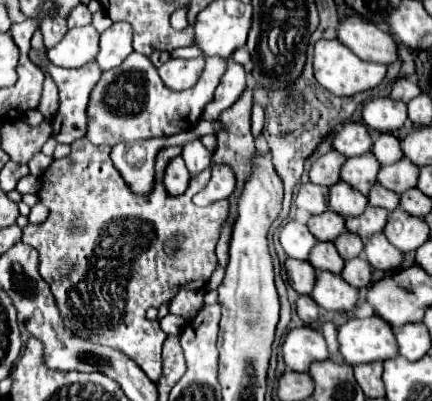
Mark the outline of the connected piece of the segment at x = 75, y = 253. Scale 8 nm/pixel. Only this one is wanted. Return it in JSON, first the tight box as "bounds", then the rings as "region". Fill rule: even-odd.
{"bounds":[23,138,229,384],"region":[[[87,138],[75,140],[71,144],[71,154],[61,160],[53,160],[53,164],[41,176],[39,200],[51,210],[49,218],[43,224],[27,224],[23,228],[23,244],[29,244],[39,252],[39,274],[49,284],[55,302],[59,306],[61,318],[67,328],[73,328],[81,338],[123,350],[131,360],[139,364],[139,368],[153,380],[155,384],[161,378],[161,346],[167,334],[161,330],[159,322],[151,322],[145,318],[145,310],[149,306],[167,304],[181,288],[205,288],[213,270],[217,268],[215,244],[219,240],[219,228],[227,218],[229,204],[227,200],[215,202],[207,208],[199,208],[191,202],[191,198],[207,184],[211,176],[211,168],[191,176],[189,188],[181,196],[169,196],[163,188],[163,172],[171,158],[181,154],[179,146],[165,148],[157,154],[155,164],[155,182],[149,194],[133,194],[125,184],[123,176],[113,168],[109,158],[109,146],[93,146]],[[73,220],[81,220],[81,234],[71,234],[69,226]],[[173,234],[185,234],[185,242],[181,250],[169,258],[163,252],[163,242]]]}

